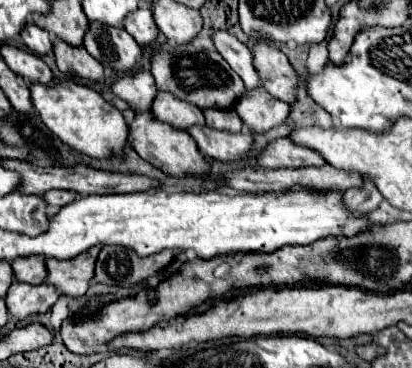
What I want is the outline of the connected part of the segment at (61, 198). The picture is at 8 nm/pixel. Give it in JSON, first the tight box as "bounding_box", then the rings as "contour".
{"bounding_box":[43,189,77,209],"contour":[[[51,189],[51,191],[47,191],[47,193],[43,195],[43,201],[47,203],[47,207],[49,207],[49,209],[61,209],[63,205],[71,203],[75,197],[77,197],[77,193],[73,193],[73,191],[59,191],[59,189]]]}

